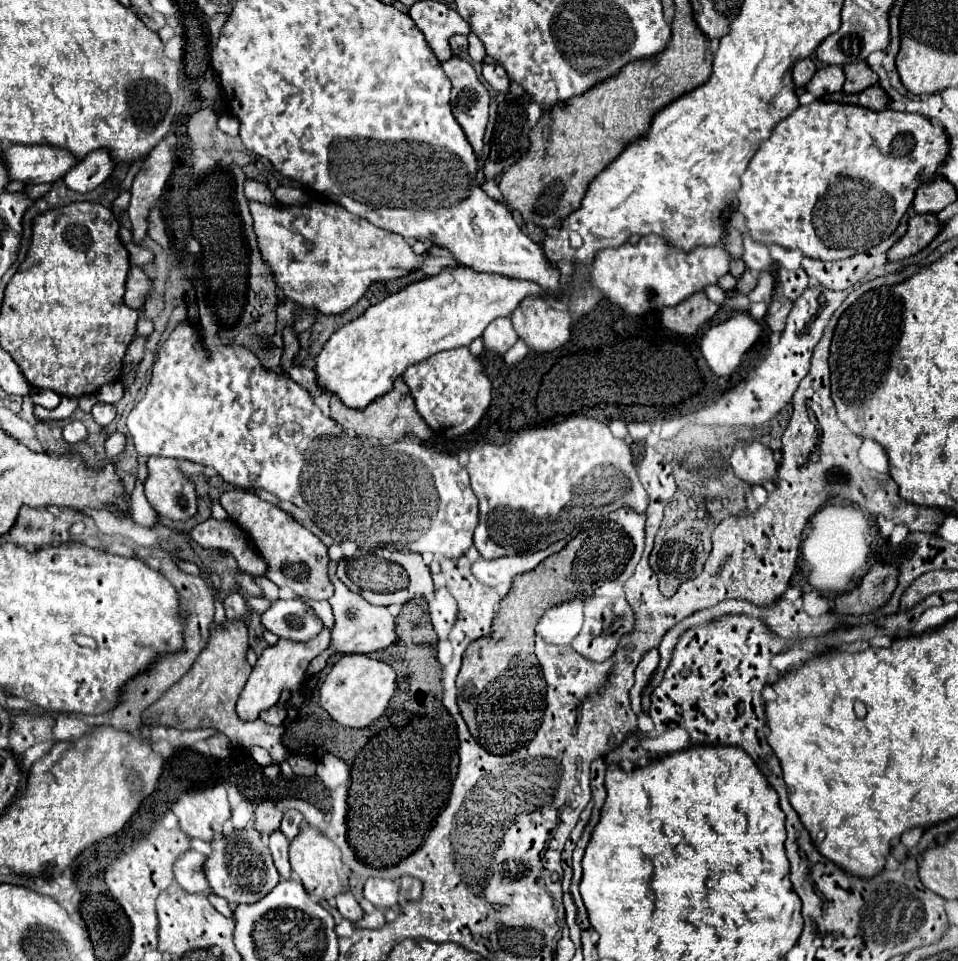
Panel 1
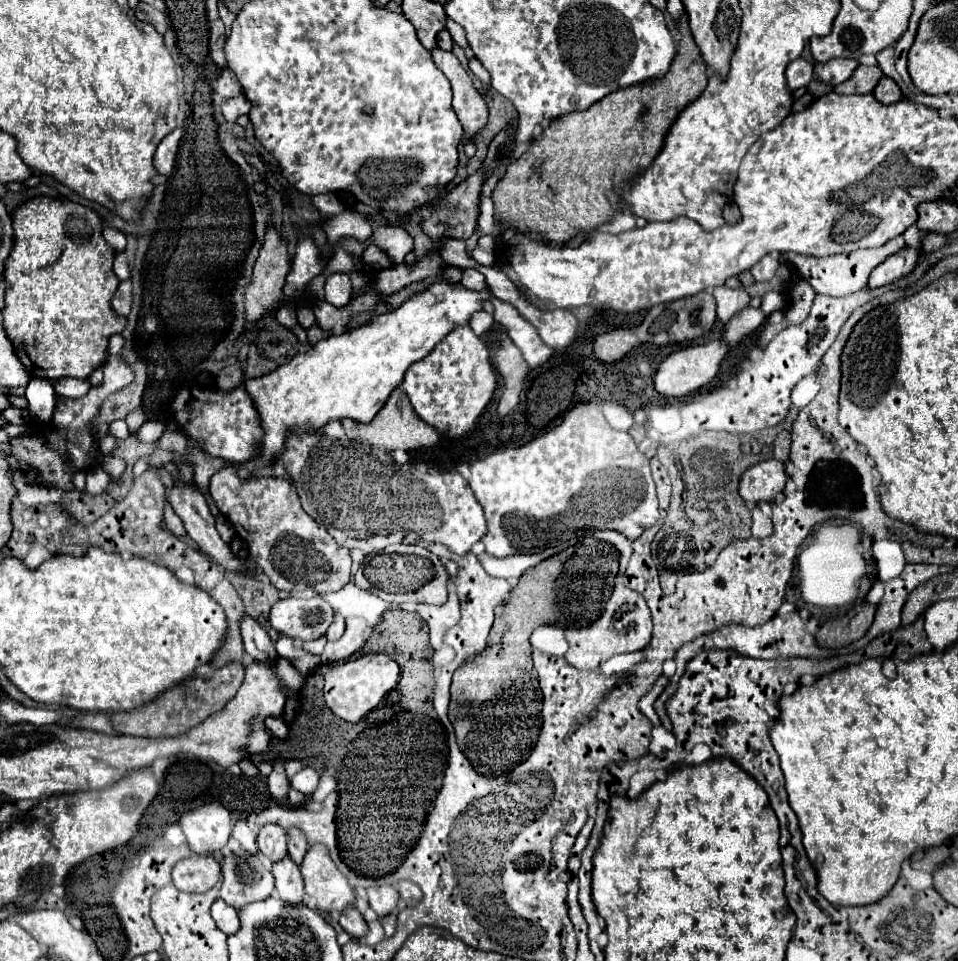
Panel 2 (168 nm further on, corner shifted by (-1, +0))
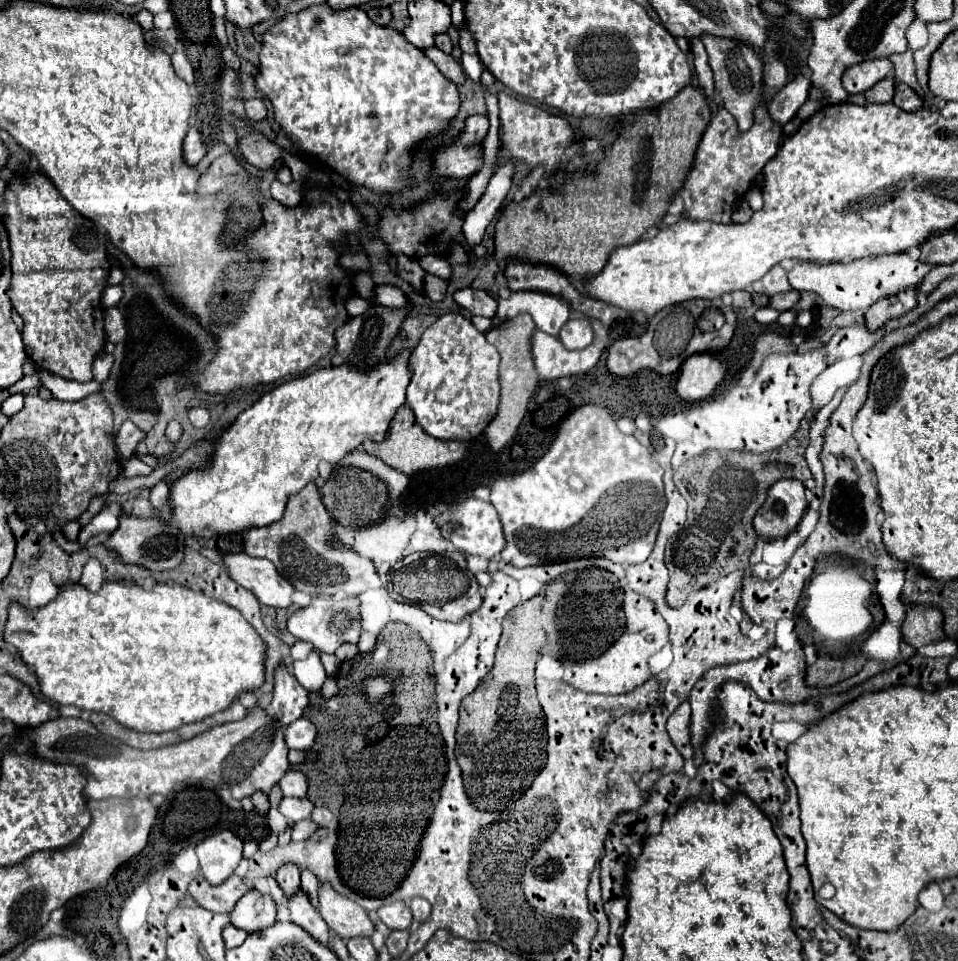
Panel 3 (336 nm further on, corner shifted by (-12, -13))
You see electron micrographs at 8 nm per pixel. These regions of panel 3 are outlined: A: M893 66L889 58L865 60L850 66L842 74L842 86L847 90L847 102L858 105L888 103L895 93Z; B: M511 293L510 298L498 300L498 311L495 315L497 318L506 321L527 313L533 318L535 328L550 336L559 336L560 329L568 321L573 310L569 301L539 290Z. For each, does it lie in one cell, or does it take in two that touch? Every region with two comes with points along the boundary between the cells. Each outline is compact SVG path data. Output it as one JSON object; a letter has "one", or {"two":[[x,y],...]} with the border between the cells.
{"A":{"two":[[891,76],[880,79],[860,93],[849,95]]},"B":"one"}

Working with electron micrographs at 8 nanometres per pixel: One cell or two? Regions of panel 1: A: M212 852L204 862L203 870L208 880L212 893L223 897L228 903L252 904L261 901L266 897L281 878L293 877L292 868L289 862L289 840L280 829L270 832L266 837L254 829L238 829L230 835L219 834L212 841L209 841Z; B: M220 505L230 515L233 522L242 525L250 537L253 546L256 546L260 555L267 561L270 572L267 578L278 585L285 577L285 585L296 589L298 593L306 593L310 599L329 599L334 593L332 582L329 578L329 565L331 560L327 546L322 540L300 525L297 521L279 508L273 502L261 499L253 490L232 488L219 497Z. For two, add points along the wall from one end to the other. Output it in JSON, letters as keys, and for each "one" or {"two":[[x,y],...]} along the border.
{"A":{"two":[[266,837],[266,843],[271,853],[273,864],[281,877]]},"B":"one"}

